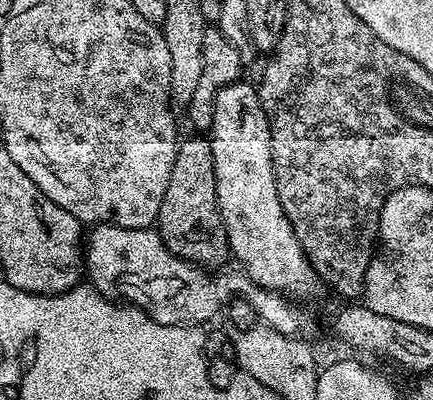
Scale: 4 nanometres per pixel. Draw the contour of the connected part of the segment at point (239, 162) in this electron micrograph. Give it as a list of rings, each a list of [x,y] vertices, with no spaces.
[[[238,81],[227,85],[215,101],[215,117],[211,128],[213,152],[215,153],[215,189],[219,201],[219,213],[225,222],[225,232],[229,238],[229,249],[234,260],[238,259],[240,270],[248,275],[251,282],[268,291],[277,291],[294,301],[305,301],[319,288],[317,274],[307,261],[299,245],[299,237],[291,229],[291,221],[283,213],[273,172],[273,150],[271,149],[271,129],[263,113],[261,98],[254,84]]]

